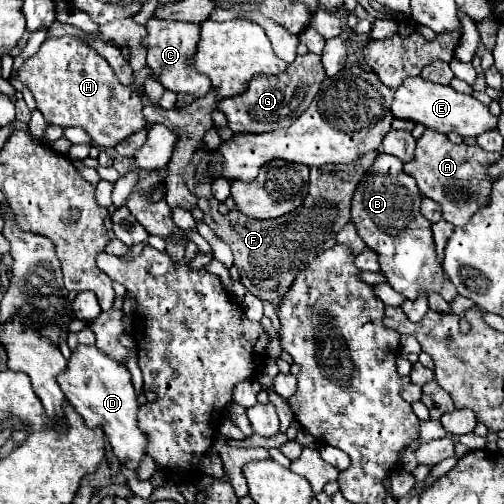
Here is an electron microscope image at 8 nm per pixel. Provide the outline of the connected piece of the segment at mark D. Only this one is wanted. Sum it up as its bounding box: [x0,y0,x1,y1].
[58,344,150,470]

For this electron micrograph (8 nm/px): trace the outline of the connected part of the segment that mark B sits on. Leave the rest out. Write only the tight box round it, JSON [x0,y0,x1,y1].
[352,154,444,300]

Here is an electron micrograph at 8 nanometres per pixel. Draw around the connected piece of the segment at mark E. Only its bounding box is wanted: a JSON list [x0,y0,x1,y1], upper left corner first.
[390,76,496,136]

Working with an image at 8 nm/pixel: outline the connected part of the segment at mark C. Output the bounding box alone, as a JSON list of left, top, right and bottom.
[144,18,212,98]

